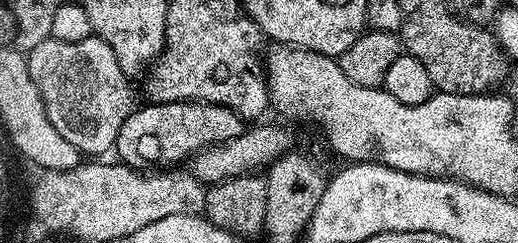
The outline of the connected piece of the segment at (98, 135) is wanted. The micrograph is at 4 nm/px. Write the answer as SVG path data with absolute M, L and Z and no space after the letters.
M92 34L79 42L61 42L48 38L30 49L27 64L31 67L47 105L47 113L53 126L61 132L64 138L78 148L80 153L111 152L115 147L115 139L125 122L125 118L132 112L131 88L129 78L123 73L119 65L117 54L108 46L106 40Z

